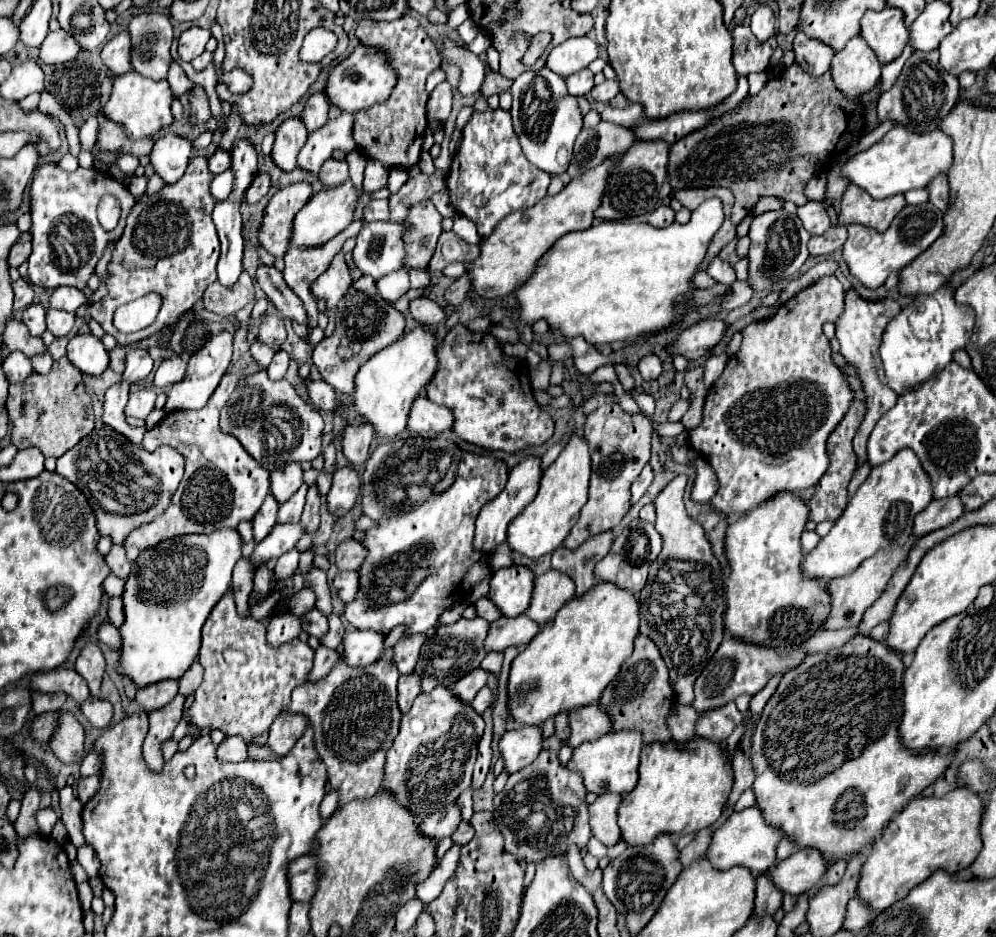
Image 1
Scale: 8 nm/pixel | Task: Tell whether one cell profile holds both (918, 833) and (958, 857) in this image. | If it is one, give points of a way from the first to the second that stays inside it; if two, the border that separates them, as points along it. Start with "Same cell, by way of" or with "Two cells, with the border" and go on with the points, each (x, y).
Same cell, by way of (943, 841)

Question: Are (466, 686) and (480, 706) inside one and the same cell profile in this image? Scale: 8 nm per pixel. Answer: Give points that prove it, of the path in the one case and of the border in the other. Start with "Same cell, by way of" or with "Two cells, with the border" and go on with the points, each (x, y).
Two cells, with the border (470, 705), (472, 703), (472, 700), (476, 697), (476, 694), (478, 694), (478, 692), (485, 685), (488, 684)

